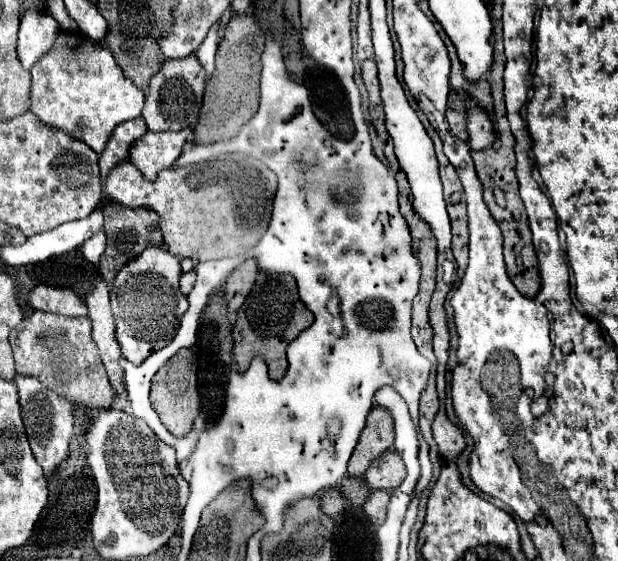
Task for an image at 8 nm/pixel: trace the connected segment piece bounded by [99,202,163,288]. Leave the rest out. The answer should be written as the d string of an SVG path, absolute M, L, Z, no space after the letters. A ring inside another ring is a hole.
M109 202L103 208L103 216L105 216L105 234L107 234L107 250L101 256L99 262L99 272L103 276L103 280L107 282L109 288L113 288L113 278L119 272L119 268L123 264L127 264L129 260L133 260L135 256L139 256L149 244L161 246L163 244L163 236L159 230L159 216L153 210L145 210L145 208L125 208L121 204Z

